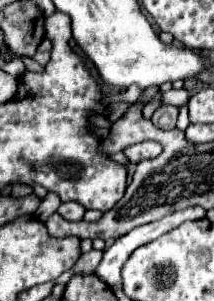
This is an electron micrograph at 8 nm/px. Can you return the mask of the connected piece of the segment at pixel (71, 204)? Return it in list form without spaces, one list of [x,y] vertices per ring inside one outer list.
[[[66,201],[66,203],[62,203],[62,205],[58,207],[58,213],[60,213],[64,219],[68,219],[68,221],[78,221],[78,219],[82,219],[84,211],[86,211],[86,209],[82,209],[82,205],[78,205],[76,201]]]

